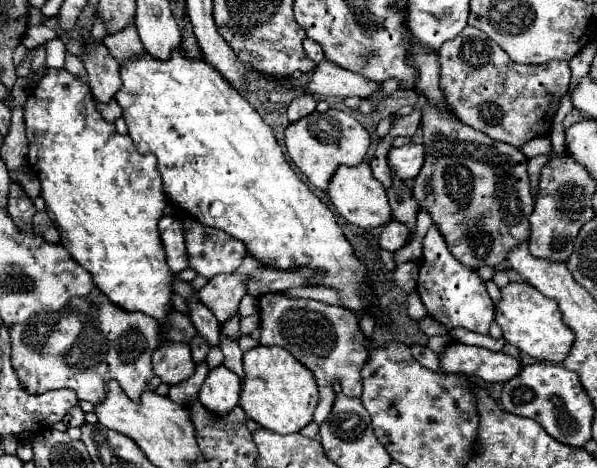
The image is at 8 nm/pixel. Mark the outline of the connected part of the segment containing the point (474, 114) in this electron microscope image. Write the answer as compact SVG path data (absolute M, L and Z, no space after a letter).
M467 26L455 40L449 40L439 50L441 92L455 116L491 136L493 140L521 146L535 136L545 136L551 130L561 96L569 86L569 64L565 60L539 66L523 66L509 60L507 52L487 34Z

